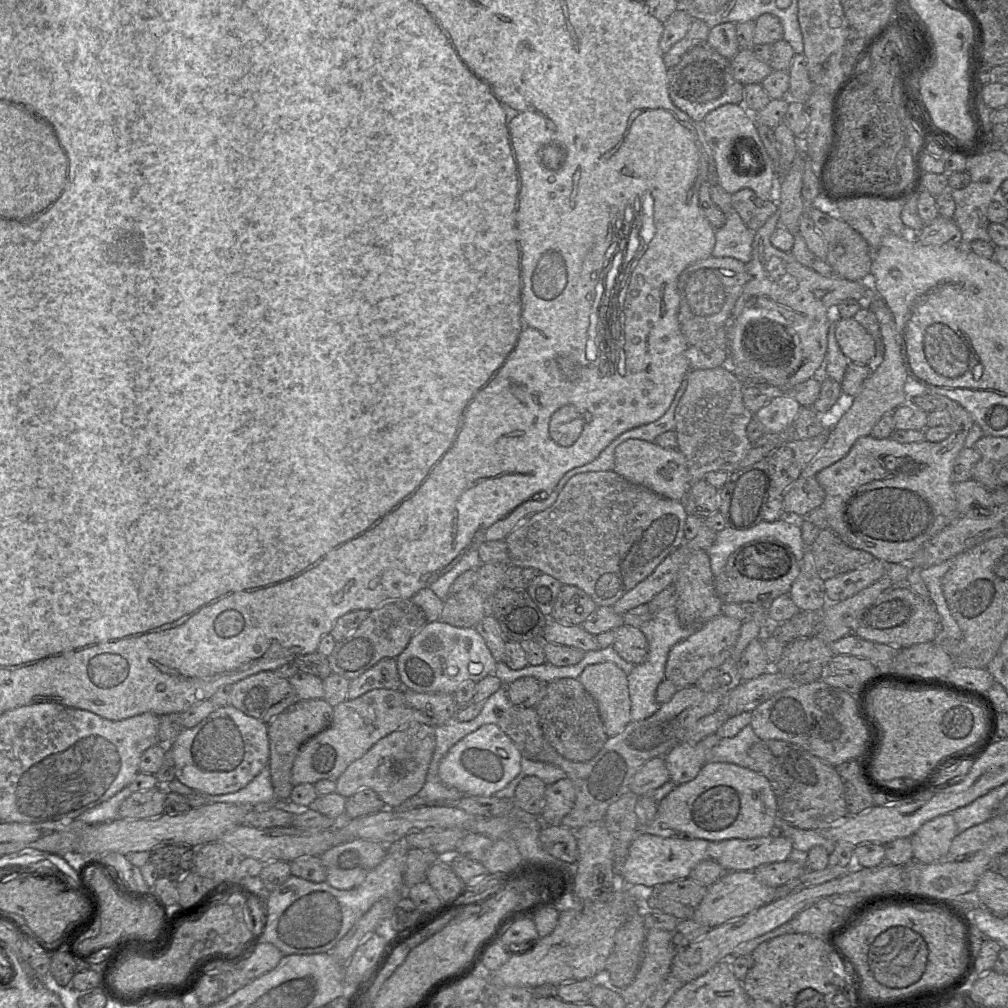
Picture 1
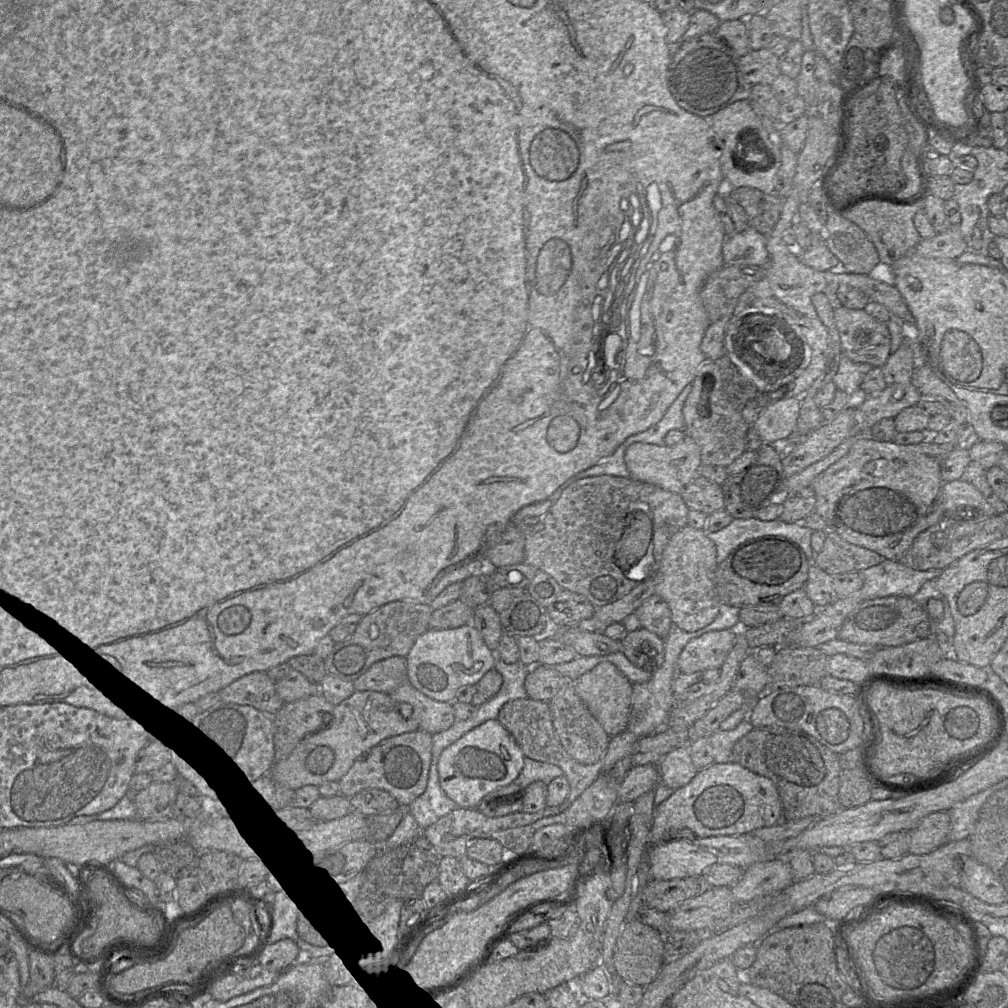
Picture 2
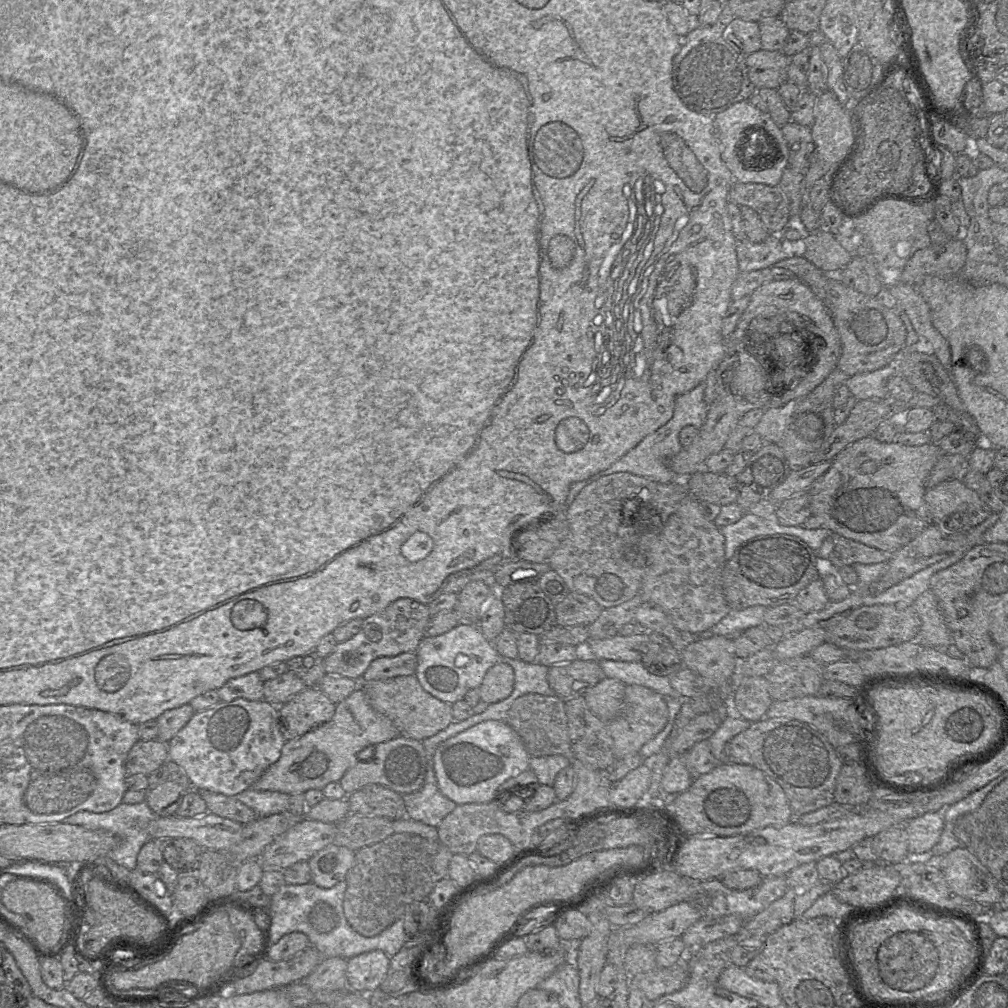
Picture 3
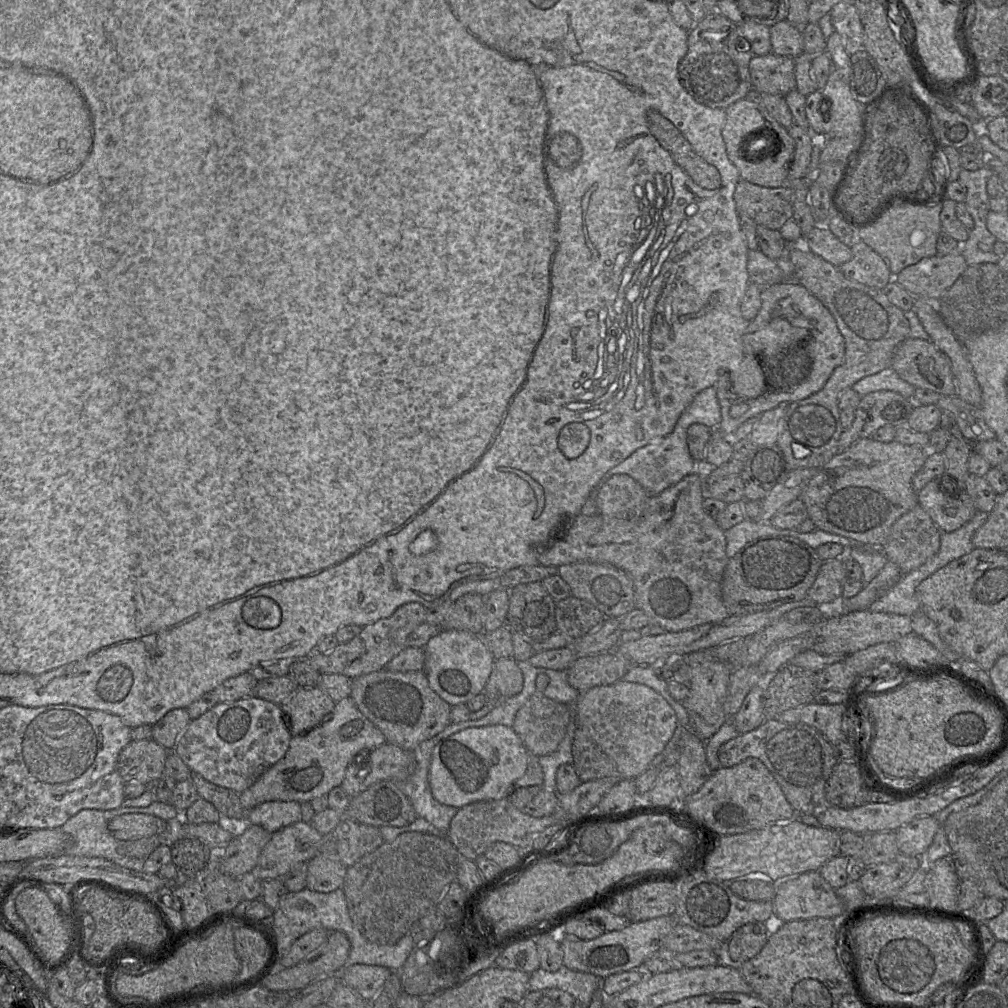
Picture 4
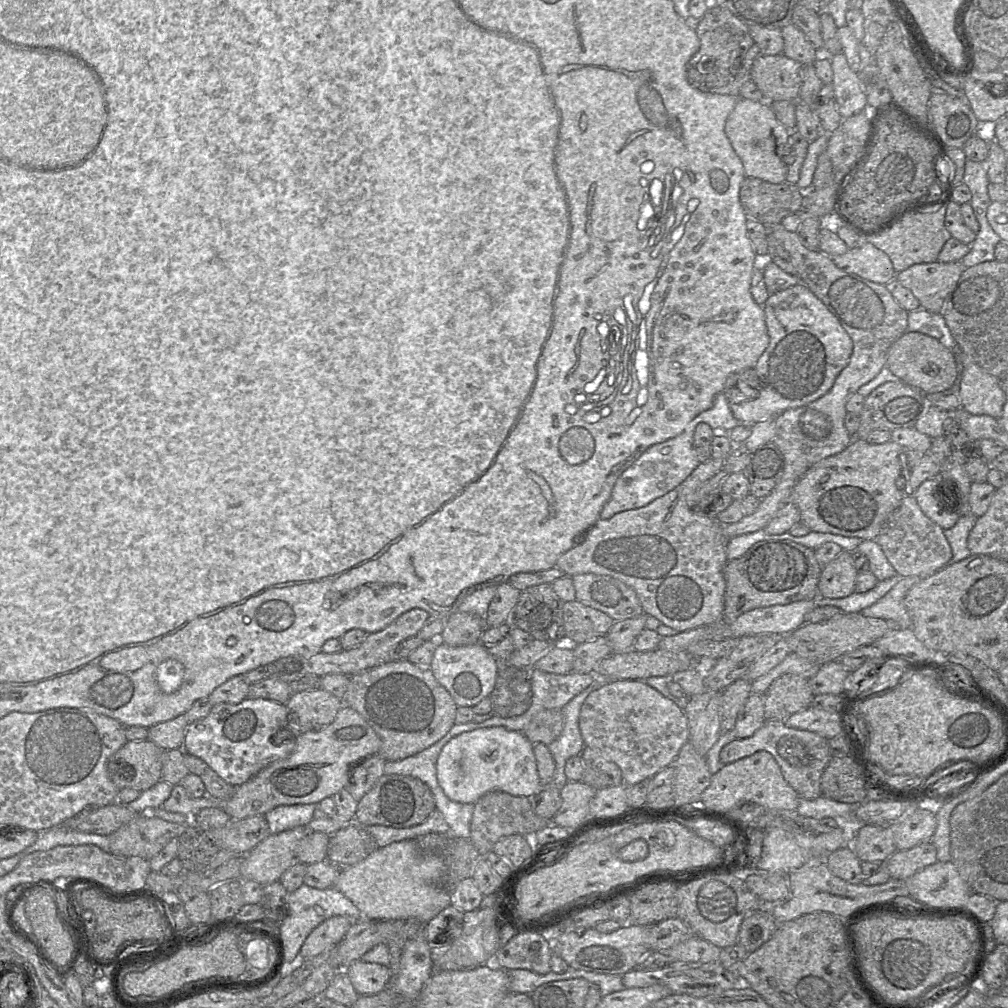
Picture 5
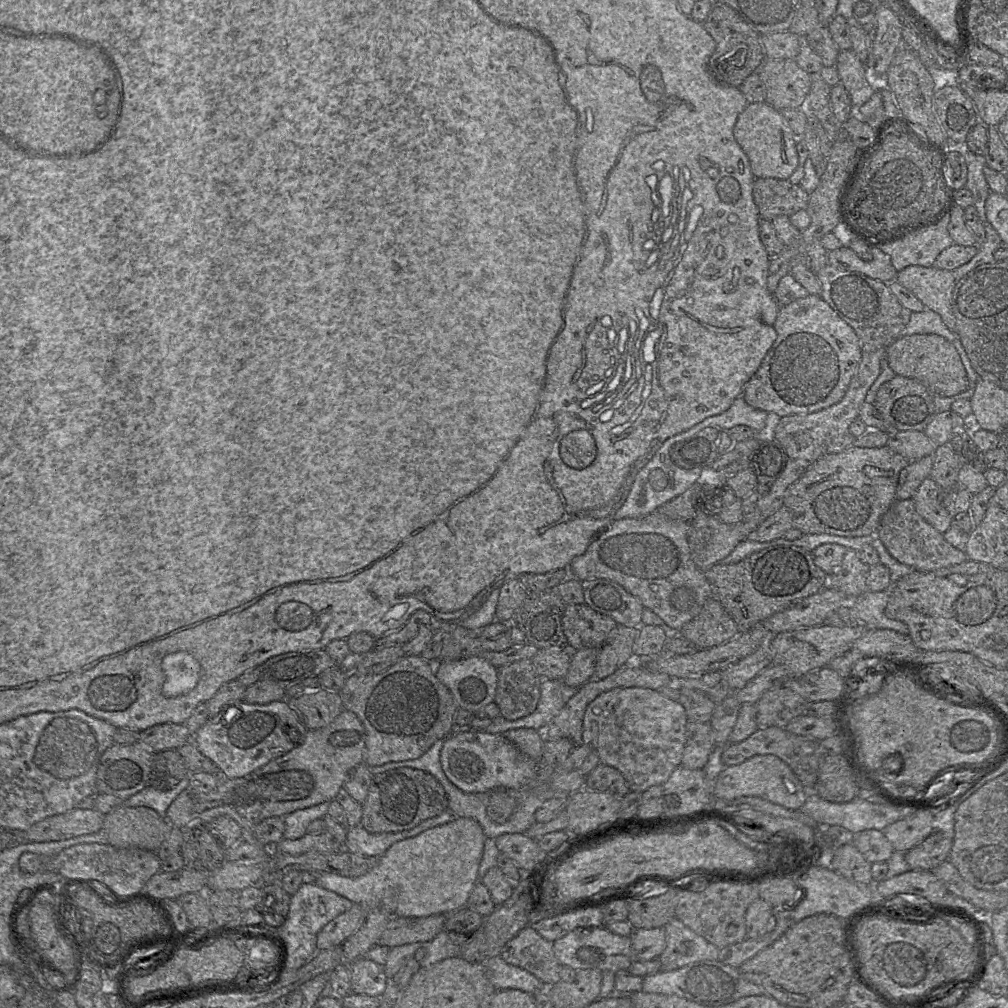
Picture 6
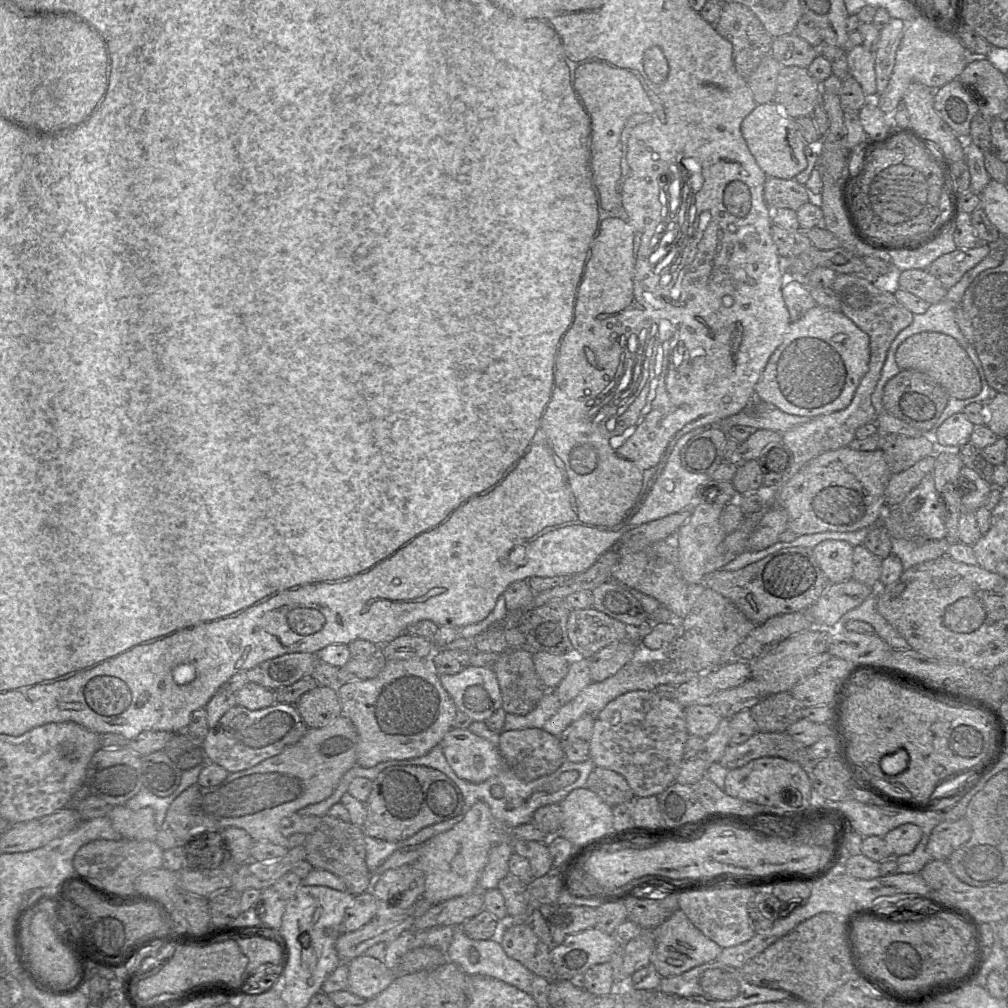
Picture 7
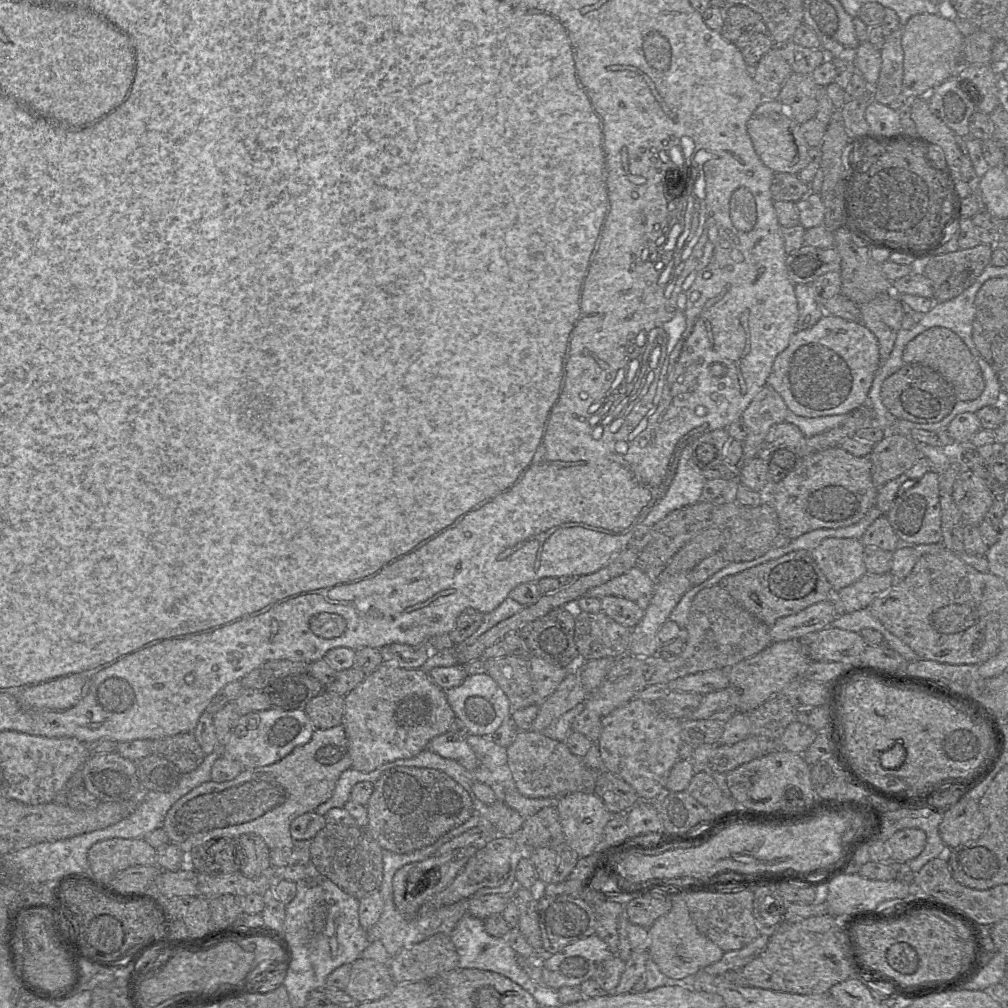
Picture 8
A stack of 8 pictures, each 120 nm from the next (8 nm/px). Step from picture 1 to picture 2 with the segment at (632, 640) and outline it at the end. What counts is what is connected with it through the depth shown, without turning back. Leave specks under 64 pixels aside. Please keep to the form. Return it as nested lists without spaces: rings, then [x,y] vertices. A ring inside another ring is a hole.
[[[645,628],[627,632],[621,643],[621,652],[642,670],[653,672],[664,662],[664,640]]]

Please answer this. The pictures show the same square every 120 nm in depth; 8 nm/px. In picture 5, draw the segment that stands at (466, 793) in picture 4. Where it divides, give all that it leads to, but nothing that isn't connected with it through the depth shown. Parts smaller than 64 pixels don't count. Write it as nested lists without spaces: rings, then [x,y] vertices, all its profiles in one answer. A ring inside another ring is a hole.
[[[503,727],[477,729],[452,738],[439,754],[436,774],[447,798],[463,804],[474,805],[482,796],[494,791],[530,799],[544,787],[539,779],[533,744],[522,732]]]

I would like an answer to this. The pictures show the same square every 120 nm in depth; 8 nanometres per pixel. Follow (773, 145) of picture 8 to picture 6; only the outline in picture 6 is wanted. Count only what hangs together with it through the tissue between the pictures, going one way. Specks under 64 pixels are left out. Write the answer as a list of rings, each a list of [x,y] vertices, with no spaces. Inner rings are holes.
[[[756,102],[756,103],[749,103],[746,108],[739,114],[736,123],[733,128],[733,135],[735,137],[735,140],[740,145],[744,153],[747,155],[750,161],[751,171],[755,178],[777,178],[777,179],[788,179],[792,173],[795,171],[798,165],[798,154],[796,149],[796,143],[797,138],[802,137],[796,137],[795,134],[792,132],[791,128],[786,124],[782,114],[773,108],[768,103],[764,102]]]

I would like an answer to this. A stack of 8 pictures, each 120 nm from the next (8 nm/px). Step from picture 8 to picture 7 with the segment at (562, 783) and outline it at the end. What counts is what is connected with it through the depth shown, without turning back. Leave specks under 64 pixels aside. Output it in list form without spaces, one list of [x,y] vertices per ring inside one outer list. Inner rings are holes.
[[[537,728],[503,731],[499,735],[499,752],[509,768],[523,781],[533,781],[549,775],[566,761],[558,737]]]

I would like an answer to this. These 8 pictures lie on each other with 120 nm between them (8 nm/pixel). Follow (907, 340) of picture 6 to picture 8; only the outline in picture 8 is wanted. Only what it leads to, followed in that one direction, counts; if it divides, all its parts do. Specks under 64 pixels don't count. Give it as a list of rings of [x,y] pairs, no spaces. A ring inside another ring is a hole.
[[[932,327],[912,339],[904,349],[905,364],[921,364],[940,373],[953,387],[957,401],[977,399],[984,390],[981,369],[966,344],[948,328]]]

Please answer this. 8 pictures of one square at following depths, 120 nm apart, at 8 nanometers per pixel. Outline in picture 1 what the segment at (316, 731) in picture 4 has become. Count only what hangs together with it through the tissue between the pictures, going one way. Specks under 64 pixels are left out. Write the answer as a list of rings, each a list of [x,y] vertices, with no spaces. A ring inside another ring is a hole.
[[[374,689],[358,698],[345,699],[333,708],[332,722],[329,729],[316,733],[307,739],[300,747],[292,767],[293,785],[310,783],[329,779],[336,781],[348,766],[362,757],[374,744],[385,736],[404,729],[412,724],[437,726],[426,713],[413,708],[406,700],[404,689]]]

